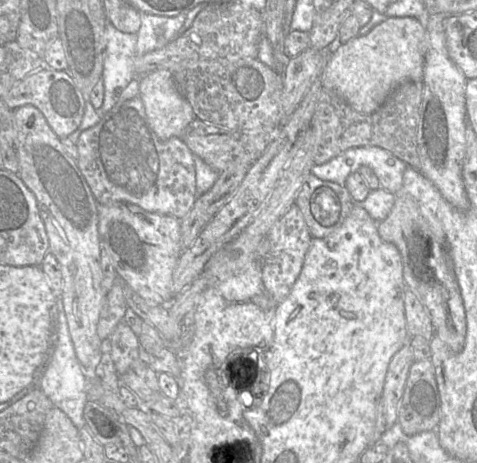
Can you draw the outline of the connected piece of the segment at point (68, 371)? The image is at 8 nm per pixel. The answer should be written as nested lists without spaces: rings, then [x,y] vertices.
[[[61,298],[56,299],[57,324],[55,344],[52,356],[38,382],[43,392],[51,399],[54,406],[64,411],[79,429],[85,425],[84,408],[88,401],[88,372],[79,362],[67,323],[67,318]]]

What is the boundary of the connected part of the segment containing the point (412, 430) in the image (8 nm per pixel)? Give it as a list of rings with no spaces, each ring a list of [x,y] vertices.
[[[430,359],[414,361],[409,369],[405,390],[398,406],[398,419],[403,432],[412,436],[436,431],[441,417],[441,401]]]

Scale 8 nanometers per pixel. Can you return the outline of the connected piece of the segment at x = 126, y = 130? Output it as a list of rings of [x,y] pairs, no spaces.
[[[140,96],[117,103],[94,126],[84,130],[76,143],[77,165],[98,204],[130,203],[178,220],[191,211],[197,197],[194,154],[180,137],[161,140],[149,125]]]

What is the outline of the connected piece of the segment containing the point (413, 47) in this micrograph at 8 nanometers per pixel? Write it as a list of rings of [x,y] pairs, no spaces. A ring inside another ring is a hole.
[[[390,17],[368,34],[344,44],[338,43],[337,36],[325,49],[330,56],[321,74],[323,87],[344,100],[353,110],[368,115],[375,112],[402,82],[422,80],[427,33],[424,25],[413,17]]]

